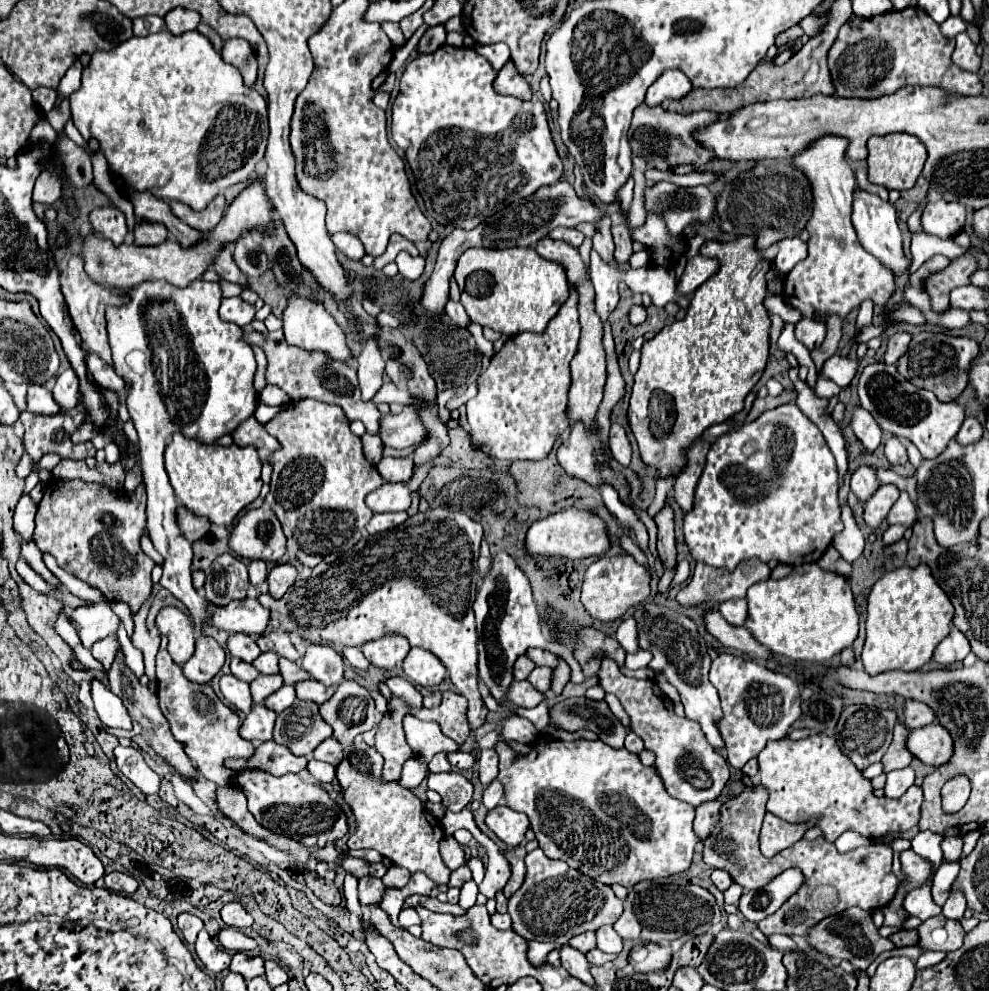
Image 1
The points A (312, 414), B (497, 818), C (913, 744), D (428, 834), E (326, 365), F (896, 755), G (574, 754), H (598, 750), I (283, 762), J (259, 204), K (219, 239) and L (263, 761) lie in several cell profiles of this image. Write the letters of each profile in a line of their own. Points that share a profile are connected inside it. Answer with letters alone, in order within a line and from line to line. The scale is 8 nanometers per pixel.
A
B
C
D
E
F
G H
I L
J K

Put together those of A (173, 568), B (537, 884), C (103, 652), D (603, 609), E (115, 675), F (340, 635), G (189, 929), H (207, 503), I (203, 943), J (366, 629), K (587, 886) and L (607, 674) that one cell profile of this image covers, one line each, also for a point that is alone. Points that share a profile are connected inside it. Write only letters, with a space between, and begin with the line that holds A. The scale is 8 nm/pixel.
A
B K
C
D
E
F J
G
H
I
L

